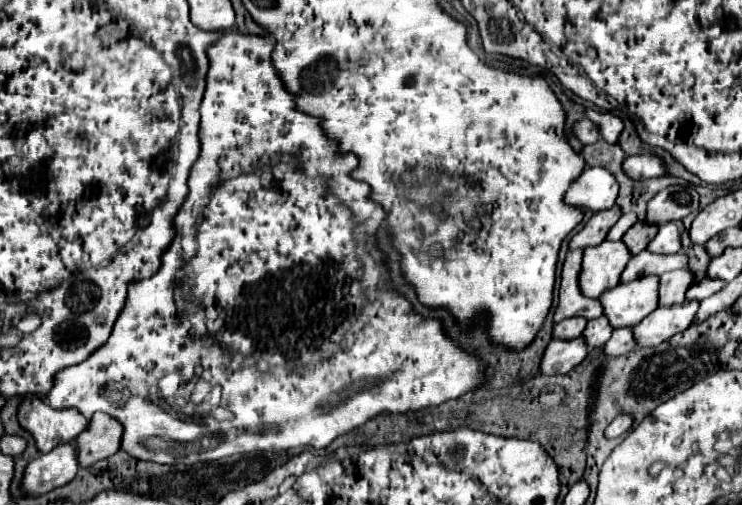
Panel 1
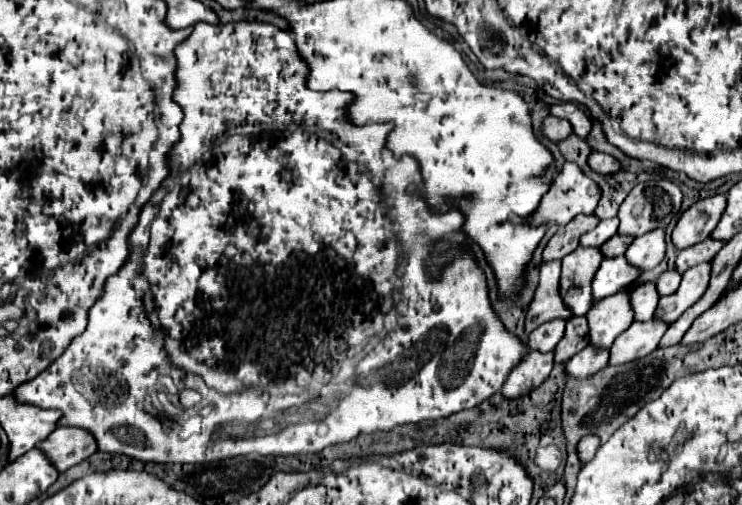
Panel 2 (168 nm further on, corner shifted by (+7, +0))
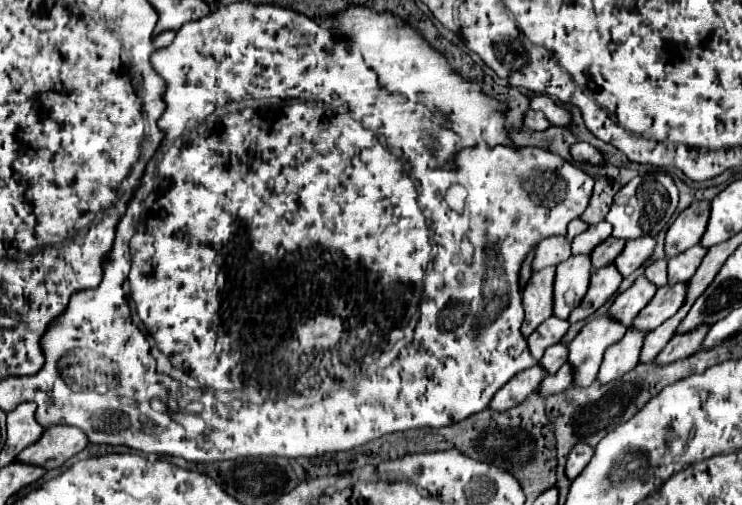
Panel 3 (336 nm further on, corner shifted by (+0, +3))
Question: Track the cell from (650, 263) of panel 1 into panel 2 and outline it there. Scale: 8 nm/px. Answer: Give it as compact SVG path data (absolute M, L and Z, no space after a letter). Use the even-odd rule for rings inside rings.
M624 257L604 259L592 281L594 301L614 295L618 289L630 285L638 275L640 275L640 271L636 267L632 267Z

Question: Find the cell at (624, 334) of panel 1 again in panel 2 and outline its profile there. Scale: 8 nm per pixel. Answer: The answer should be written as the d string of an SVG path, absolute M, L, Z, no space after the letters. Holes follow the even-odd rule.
M586 347L564 365L564 371L566 371L568 379L586 379L586 377L598 373L602 367L606 367L606 361L608 361L606 349Z

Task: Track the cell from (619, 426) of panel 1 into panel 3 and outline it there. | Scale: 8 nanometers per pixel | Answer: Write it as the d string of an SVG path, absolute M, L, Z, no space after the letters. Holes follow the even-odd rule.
M585 442L577 444L577 446L571 450L569 458L567 458L567 468L565 468L567 478L569 478L569 480L577 478L577 476L583 472L583 468L591 462L593 454L595 454L595 450L593 450L589 444L585 444Z

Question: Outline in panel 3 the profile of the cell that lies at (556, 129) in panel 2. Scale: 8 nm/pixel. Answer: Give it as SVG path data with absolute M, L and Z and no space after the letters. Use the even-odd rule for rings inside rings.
M529 110L527 116L525 116L525 128L531 130L531 132L541 132L549 126L549 120L545 120L545 116L541 112L535 112L535 110Z

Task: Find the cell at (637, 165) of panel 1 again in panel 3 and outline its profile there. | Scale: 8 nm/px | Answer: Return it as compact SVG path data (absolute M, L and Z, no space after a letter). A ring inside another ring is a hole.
M577 142L577 146L573 146L573 160L575 162L589 162L589 164L595 164L595 166L605 164L603 154L595 146L585 144L585 142Z

